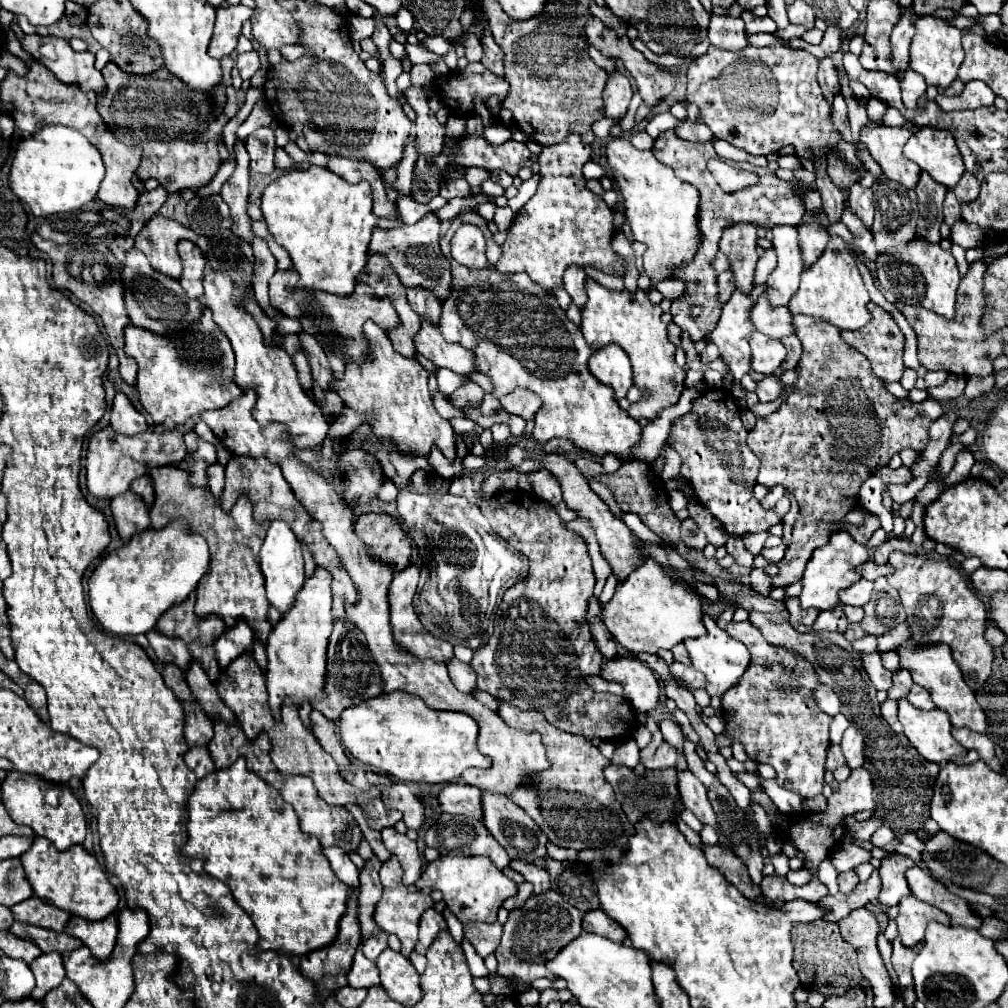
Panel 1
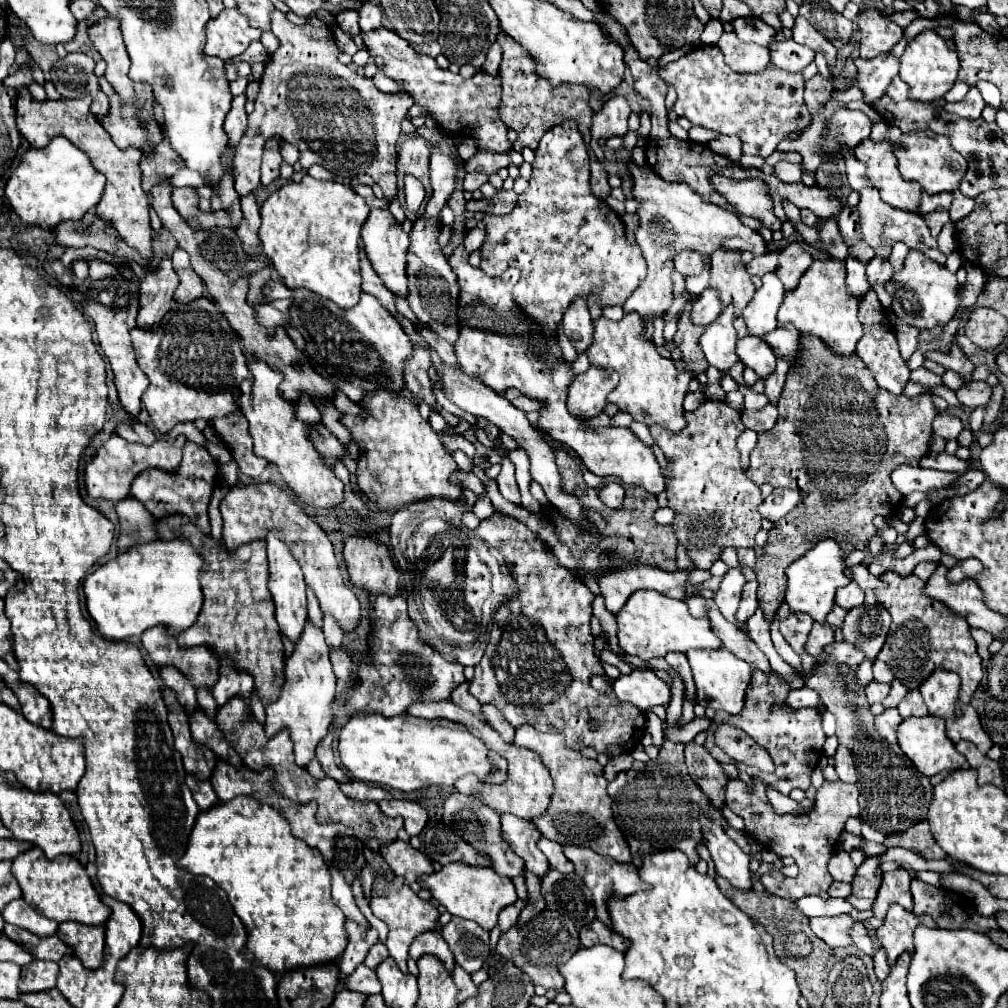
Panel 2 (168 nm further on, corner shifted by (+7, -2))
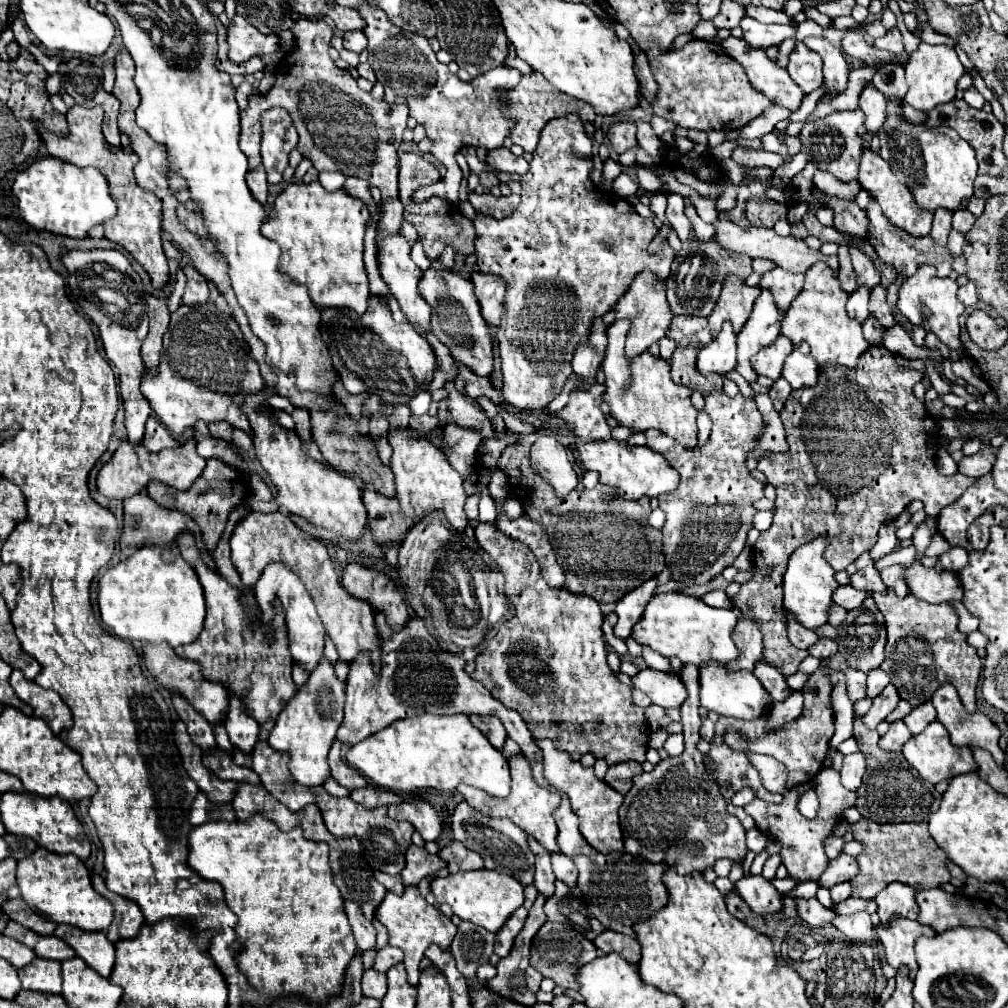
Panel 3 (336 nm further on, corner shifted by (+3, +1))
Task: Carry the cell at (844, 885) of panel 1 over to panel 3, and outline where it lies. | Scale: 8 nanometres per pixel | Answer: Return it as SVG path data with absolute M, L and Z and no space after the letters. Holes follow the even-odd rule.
M848 882L836 884L834 888L830 888L830 894L832 894L832 900L834 902L842 902L842 900L850 898L850 884Z

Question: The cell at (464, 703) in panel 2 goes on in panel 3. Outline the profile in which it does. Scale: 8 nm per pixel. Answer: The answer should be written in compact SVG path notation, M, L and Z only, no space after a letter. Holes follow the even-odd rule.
M470 716L470 722L490 740L490 744L498 750L502 750L504 740L506 740L506 730L498 718L488 718L488 716Z

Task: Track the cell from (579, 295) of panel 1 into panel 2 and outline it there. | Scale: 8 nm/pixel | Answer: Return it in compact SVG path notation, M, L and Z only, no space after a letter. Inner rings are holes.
M576 297L574 299L570 309L564 313L562 325L564 325L566 337L572 341L576 351L586 351L586 347L592 341L594 327L592 327L592 317L588 313L584 297Z

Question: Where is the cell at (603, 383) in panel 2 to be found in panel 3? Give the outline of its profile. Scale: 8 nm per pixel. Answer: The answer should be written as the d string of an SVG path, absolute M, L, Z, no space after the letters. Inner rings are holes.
M592 384L586 390L574 390L570 402L556 412L558 418L572 426L572 434L586 442L610 440L610 426L600 410L604 388L604 384Z

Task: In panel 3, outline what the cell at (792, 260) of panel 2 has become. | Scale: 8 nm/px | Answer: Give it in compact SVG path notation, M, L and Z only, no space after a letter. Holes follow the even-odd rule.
M774 268L762 276L758 286L768 288L774 294L774 302L778 304L778 310L782 310L784 316L792 300L800 294L802 284L804 284L804 274L792 274L782 268Z

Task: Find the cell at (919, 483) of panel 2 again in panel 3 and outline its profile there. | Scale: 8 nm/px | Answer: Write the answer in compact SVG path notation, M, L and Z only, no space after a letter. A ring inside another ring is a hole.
M982 450L974 456L964 456L958 464L958 472L964 476L980 478L992 470L994 462L996 462L996 454L992 450Z

